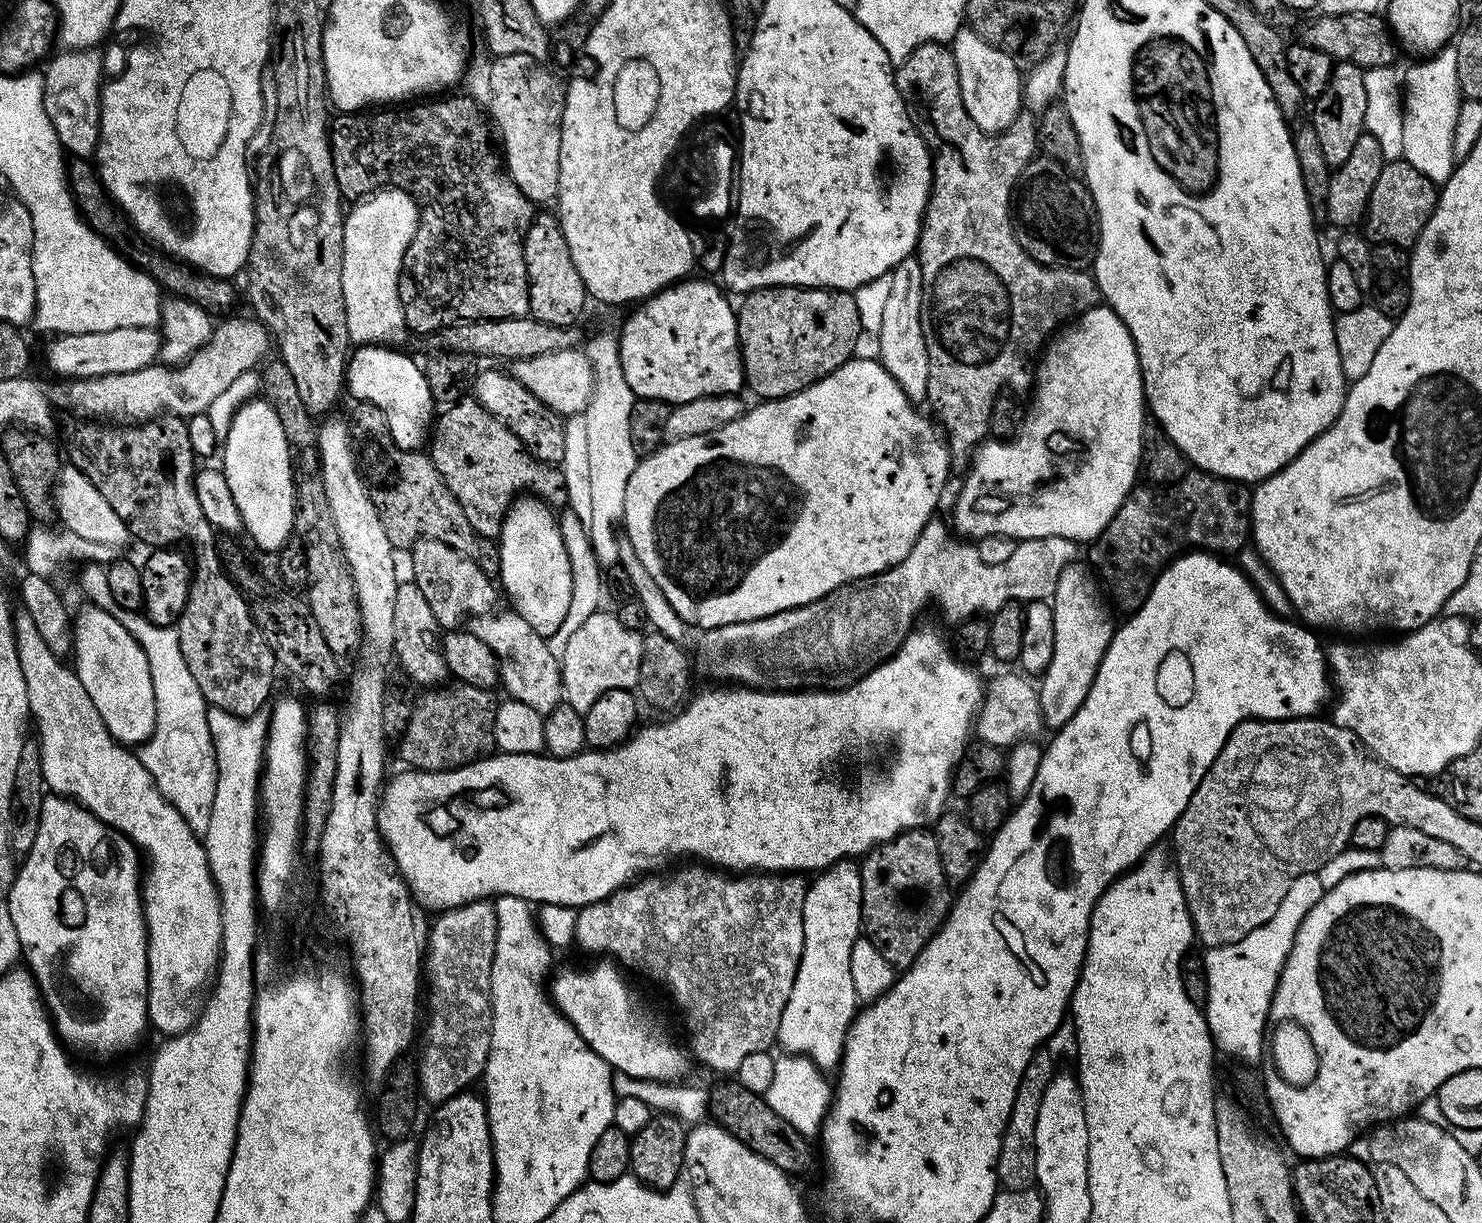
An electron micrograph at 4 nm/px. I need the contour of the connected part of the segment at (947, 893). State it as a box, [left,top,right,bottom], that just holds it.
[858,828,954,970]

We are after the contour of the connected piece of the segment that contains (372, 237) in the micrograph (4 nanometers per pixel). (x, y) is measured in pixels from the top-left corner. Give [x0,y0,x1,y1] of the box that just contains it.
[342,187,420,346]

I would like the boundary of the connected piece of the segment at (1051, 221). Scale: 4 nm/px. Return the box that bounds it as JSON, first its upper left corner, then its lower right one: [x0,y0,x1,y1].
[1012,154,1100,270]

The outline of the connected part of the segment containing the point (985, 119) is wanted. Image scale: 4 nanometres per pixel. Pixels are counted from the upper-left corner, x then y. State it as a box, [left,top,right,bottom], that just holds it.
[950,26,1022,132]

